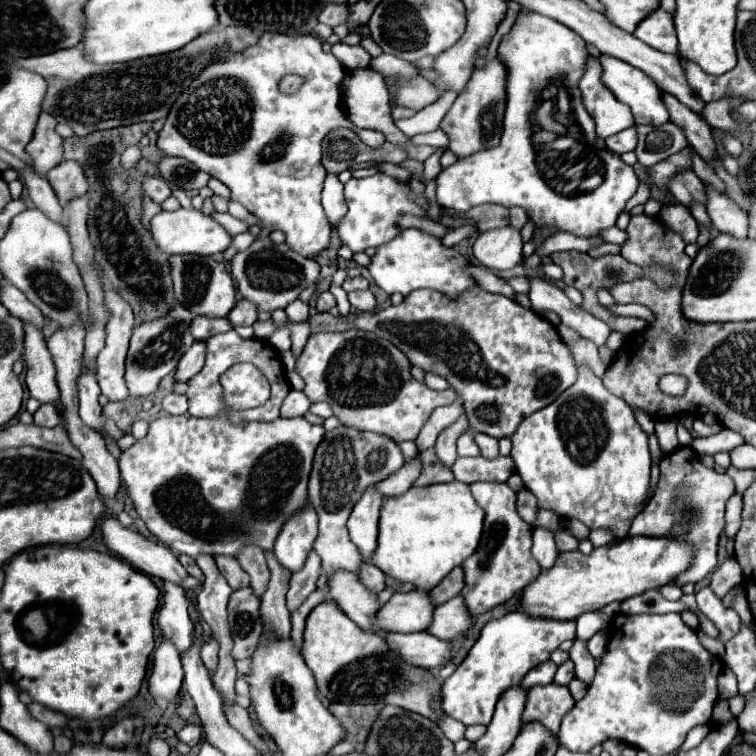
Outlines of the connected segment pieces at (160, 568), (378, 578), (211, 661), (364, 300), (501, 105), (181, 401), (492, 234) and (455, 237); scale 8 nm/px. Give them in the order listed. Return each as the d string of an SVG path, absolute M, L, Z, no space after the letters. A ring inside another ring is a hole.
M105 515L101 519L101 535L103 535L103 541L105 545L117 555L121 557L123 561L127 561L131 567L135 567L137 571L145 573L145 575L153 575L153 577L159 577L159 579L169 579L171 583L181 583L181 579L187 577L187 571L183 569L183 565L179 563L177 555L173 551L169 551L165 545L157 543L157 541L151 541L147 537L143 537L139 531L133 531L133 529L127 529L119 523L117 517L111 517L111 515Z
M363 563L361 569L357 571L357 577L373 593L379 593L385 589L385 573L373 563Z
M211 639L211 641L207 641L205 645L203 645L203 649L201 649L201 659L203 659L203 663L205 663L205 667L209 669L209 671L213 671L215 673L215 669L217 669L217 651L219 651L219 643L215 641L215 639Z
M353 291L349 293L349 303L357 311L375 311L377 299L371 291Z
M499 59L489 61L485 67L477 67L465 91L455 99L453 107L443 117L441 129L449 135L449 151L453 151L457 159L469 157L481 149L489 149L499 143L505 113L505 77L505 65Z
M169 393L169 395L163 399L163 409L165 409L165 413L169 413L169 415L183 415L183 413L187 413L187 399L185 399L185 395Z
M507 225L479 235L473 245L475 259L495 271L513 269L523 261L523 237L519 229Z
M463 227L451 229L451 231L449 231L449 233L443 237L443 245L445 245L445 247L453 247L455 243L463 241L467 235L469 235L469 233L465 233L465 229L463 229Z

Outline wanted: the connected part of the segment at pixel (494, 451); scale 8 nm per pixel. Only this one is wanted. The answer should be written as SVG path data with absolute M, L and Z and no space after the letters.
M475 433L475 441L481 449L481 455L487 457L487 459L495 459L499 455L499 445L497 445L497 439L485 435L485 433Z

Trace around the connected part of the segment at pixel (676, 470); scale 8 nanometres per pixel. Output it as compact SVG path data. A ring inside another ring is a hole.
M681 447L669 455L665 455L659 463L661 477L657 483L657 489L631 525L629 535L647 535L647 537L679 537L685 541L691 541L697 549L697 555L693 559L693 565L677 577L677 585L685 583L697 583L707 573L711 573L717 565L717 543L719 535L725 527L725 503L735 493L733 481L725 473L717 473L715 469L705 467L697 453L691 447ZM685 485L685 491L675 497L675 489Z

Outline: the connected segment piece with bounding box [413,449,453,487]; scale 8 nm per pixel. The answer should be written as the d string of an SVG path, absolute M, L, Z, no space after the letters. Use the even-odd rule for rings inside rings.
M427 449L423 453L419 453L421 457L421 475L417 477L417 481L413 483L413 487L427 487L433 483L449 483L453 481L453 473L441 465L441 461L437 459L433 449Z

